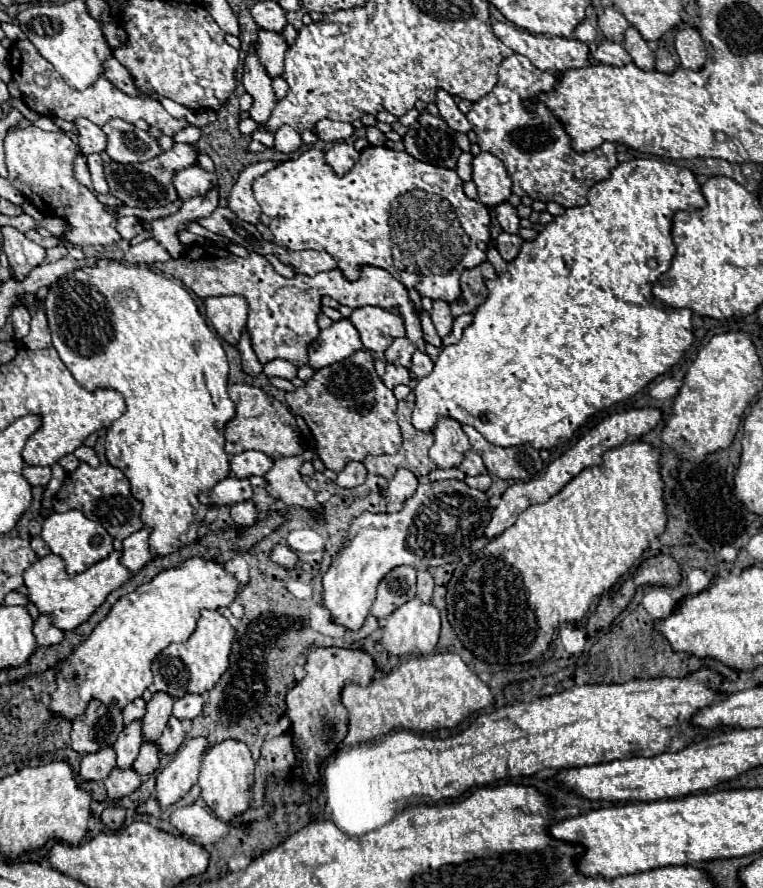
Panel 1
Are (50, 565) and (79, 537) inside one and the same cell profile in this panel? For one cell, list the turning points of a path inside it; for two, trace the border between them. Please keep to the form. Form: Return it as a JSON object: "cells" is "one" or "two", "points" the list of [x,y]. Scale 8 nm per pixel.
{"cells":"two","points":[[52,554],[58,555],[58,557],[64,560],[66,571],[70,575],[77,575],[89,569],[92,565],[103,561],[110,553],[115,551]]}

